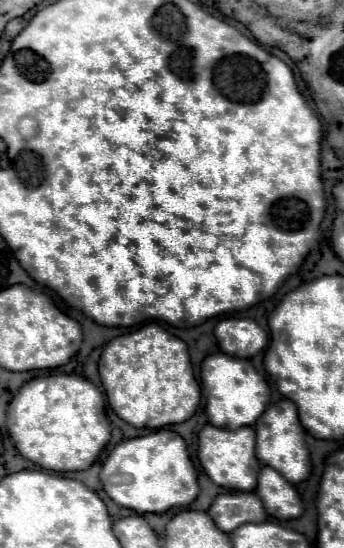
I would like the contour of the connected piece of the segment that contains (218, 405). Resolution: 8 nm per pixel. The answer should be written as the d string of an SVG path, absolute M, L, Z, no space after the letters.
M224 352L210 354L200 368L200 382L203 396L206 396L205 412L212 426L236 430L240 426L252 426L264 412L270 388L266 380L256 372L250 360L232 358Z

